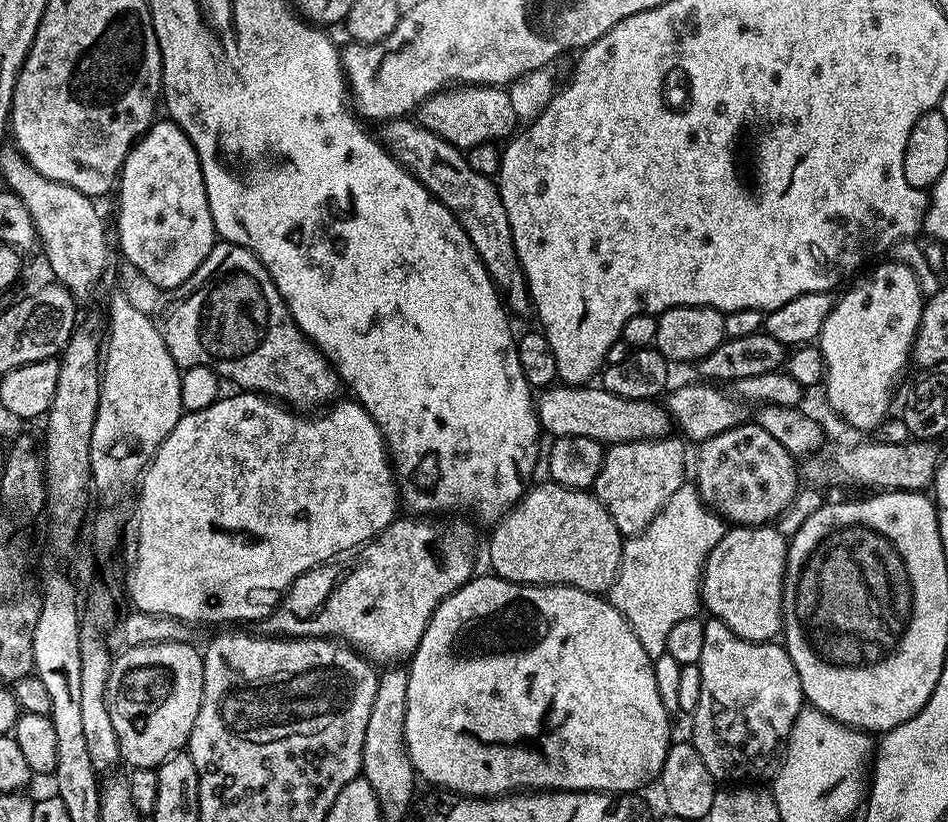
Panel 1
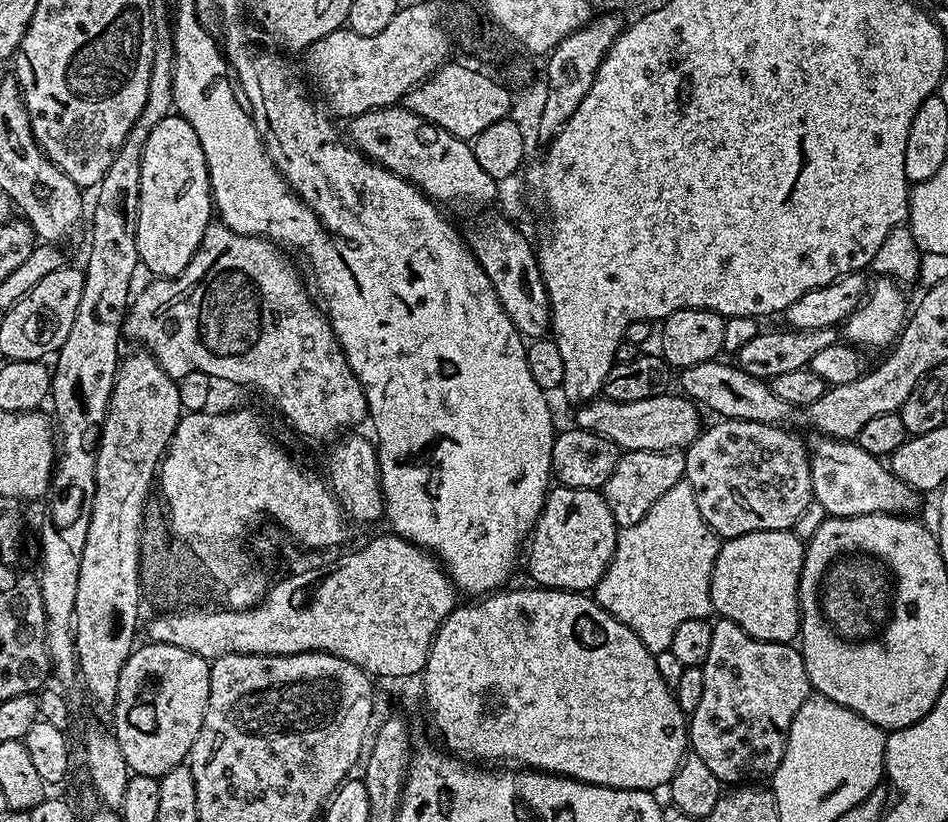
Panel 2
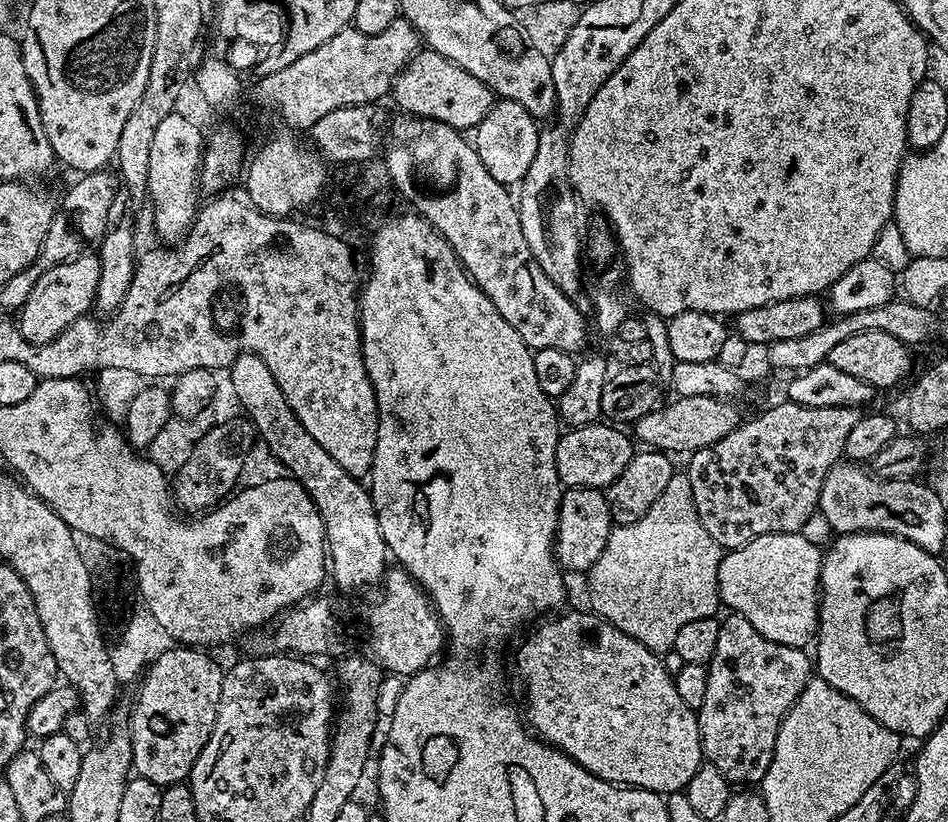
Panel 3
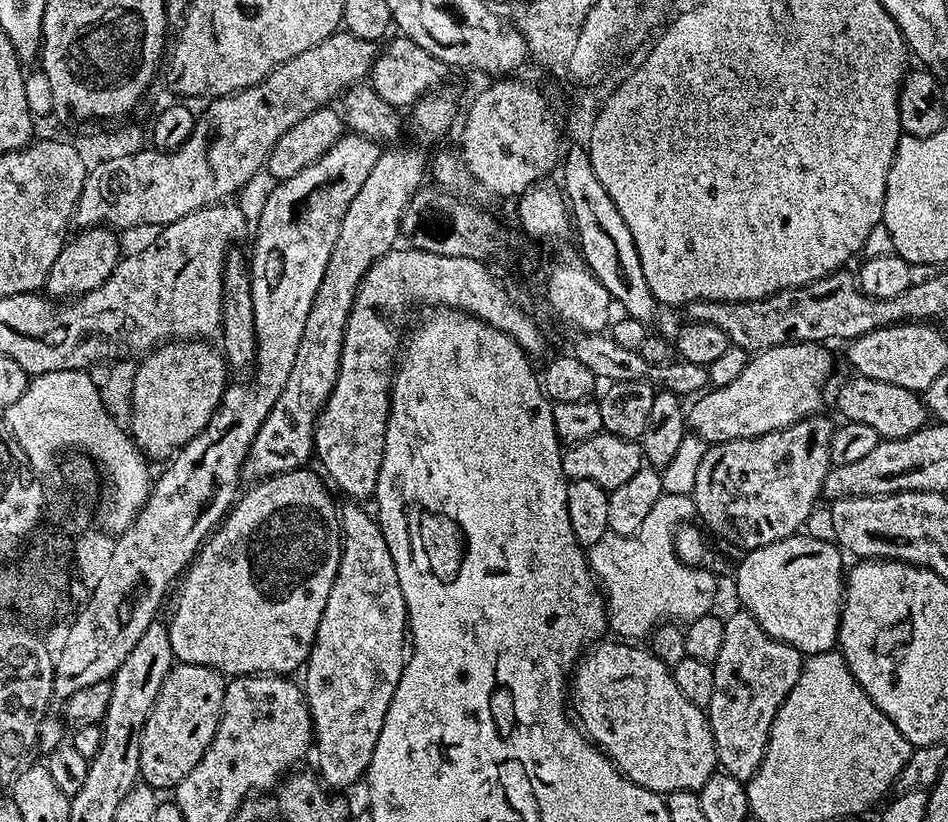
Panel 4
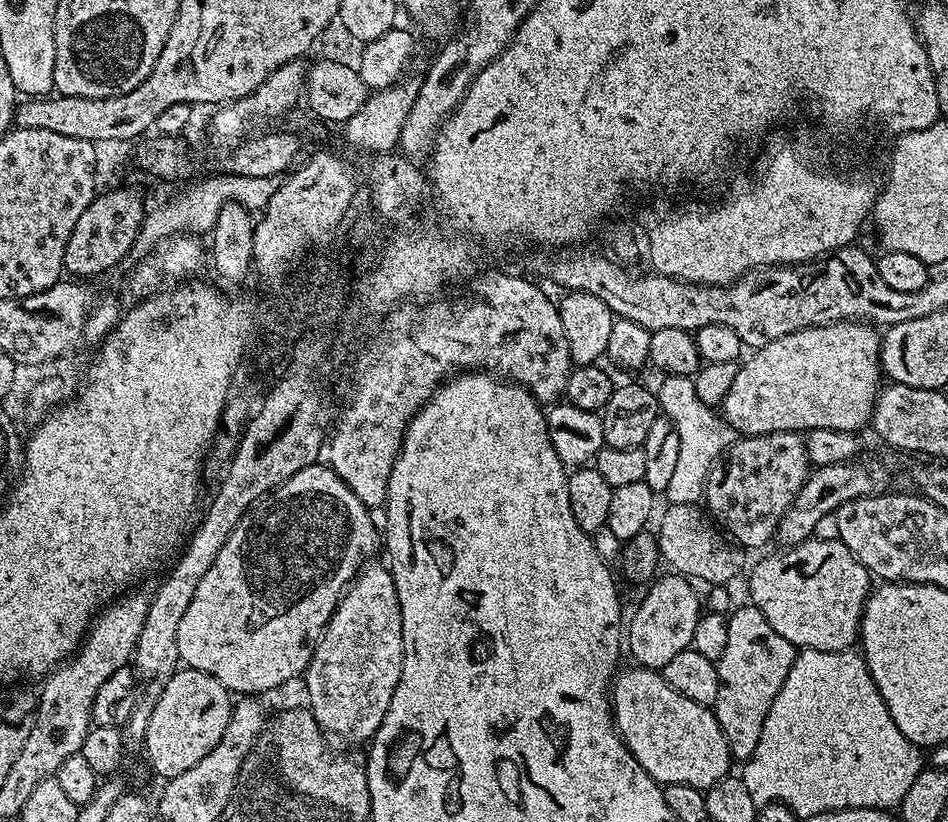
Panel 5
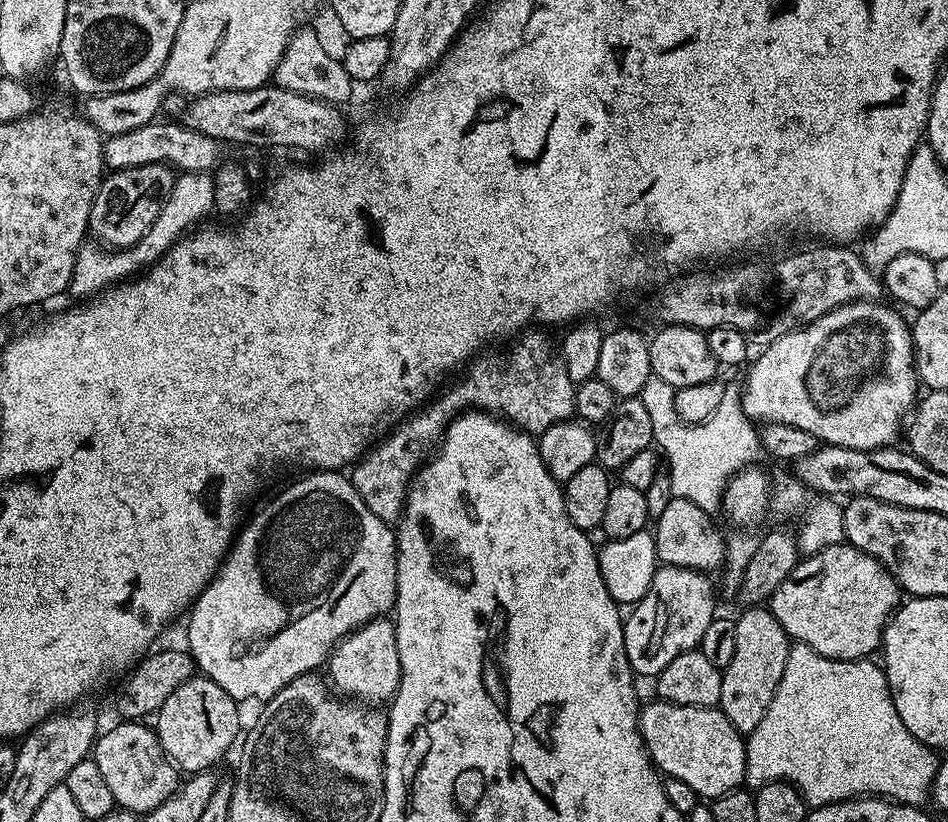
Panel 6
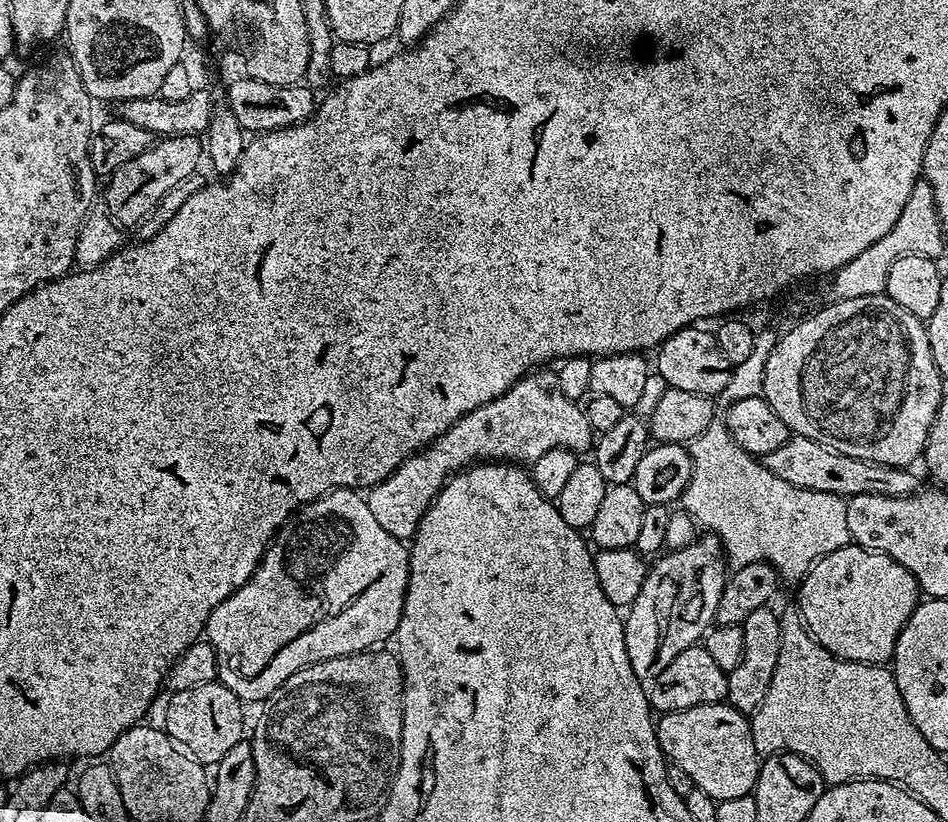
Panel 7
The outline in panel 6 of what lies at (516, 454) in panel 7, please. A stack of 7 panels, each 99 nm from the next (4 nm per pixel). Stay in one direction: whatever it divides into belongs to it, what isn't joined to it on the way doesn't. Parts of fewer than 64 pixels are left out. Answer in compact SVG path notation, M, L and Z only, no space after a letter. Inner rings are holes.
M525 331L509 343L513 344L505 352L485 351L477 355L467 365L468 373L461 378L460 384L450 385L427 406L405 416L391 429L393 432L384 441L381 439L373 443L351 465L352 485L362 502L366 502L366 510L370 510L370 514L385 522L399 521L413 476L420 471L424 461L437 447L444 435L444 429L452 423L457 413L469 406L499 416L501 420L507 420L509 424L522 428L529 434L542 433L559 420L573 419L576 411L576 385L570 374L566 374L564 353L557 341L555 344L544 332L547 331Z

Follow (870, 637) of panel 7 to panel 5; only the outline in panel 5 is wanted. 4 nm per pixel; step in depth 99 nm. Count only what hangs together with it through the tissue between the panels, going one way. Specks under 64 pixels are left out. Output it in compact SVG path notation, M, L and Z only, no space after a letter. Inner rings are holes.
M809 538L777 553L757 562L748 580L751 603L797 650L849 651L857 643L864 603L868 601L870 574L866 566L838 538Z

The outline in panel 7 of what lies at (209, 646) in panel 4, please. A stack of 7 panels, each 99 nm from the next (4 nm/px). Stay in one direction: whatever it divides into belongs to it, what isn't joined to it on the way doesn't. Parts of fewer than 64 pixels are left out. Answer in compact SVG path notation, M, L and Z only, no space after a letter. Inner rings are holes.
M336 488L317 500L311 500L295 513L294 519L283 530L276 533L274 542L269 544L264 551L264 557L254 570L254 574L240 588L230 594L221 604L215 608L208 619L206 639L212 644L214 654L218 658L218 670L216 675L219 683L224 684L241 701L264 700L275 697L276 691L298 670L302 670L311 664L317 664L330 658L339 656L355 656L358 652L367 652L373 646L380 646L383 640L391 641L396 634L398 622L402 619L402 606L408 589L408 554L410 548L407 543L382 530L382 526L374 514L370 514L370 506L367 499L359 491L350 488Z

